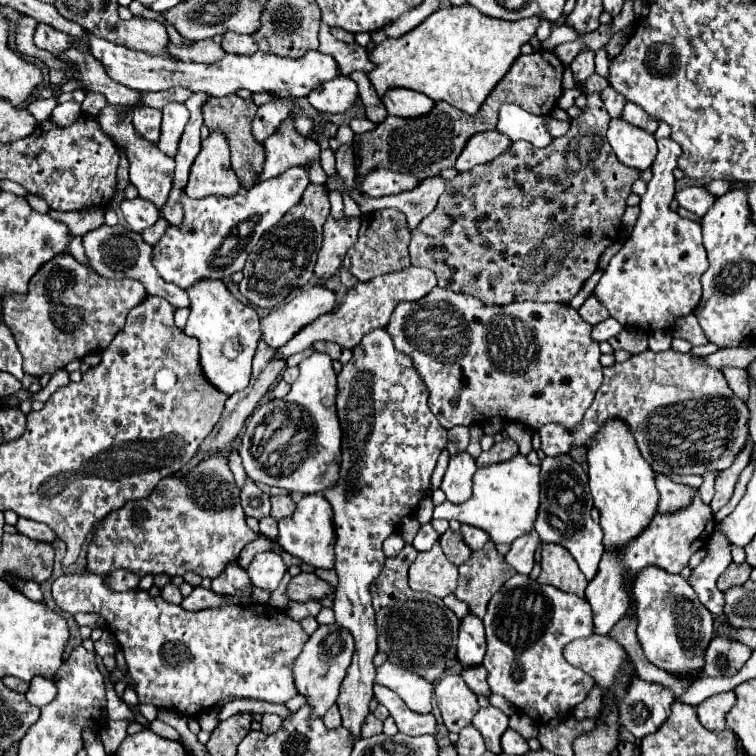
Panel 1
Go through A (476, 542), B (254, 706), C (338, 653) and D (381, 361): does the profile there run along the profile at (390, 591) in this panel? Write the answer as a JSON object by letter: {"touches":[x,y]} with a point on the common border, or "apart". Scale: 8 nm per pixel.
{"A":"apart","B":"apart","C":"apart","D":{"touches":[372,604]}}

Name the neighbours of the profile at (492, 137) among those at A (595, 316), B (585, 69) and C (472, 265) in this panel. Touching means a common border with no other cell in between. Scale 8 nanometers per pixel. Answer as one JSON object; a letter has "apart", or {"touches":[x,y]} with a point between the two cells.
{"A":"apart","B":"apart","C":{"touches":[489,161]}}

